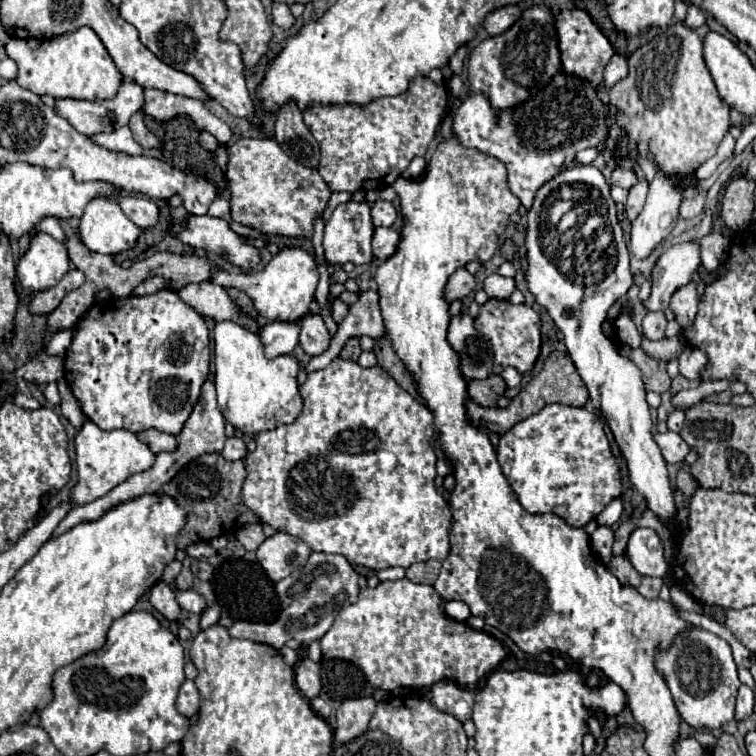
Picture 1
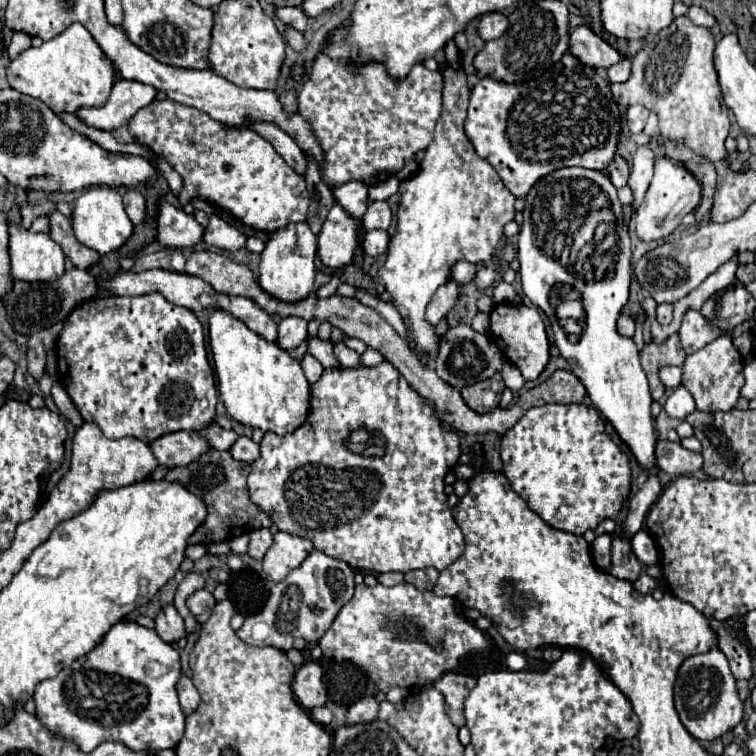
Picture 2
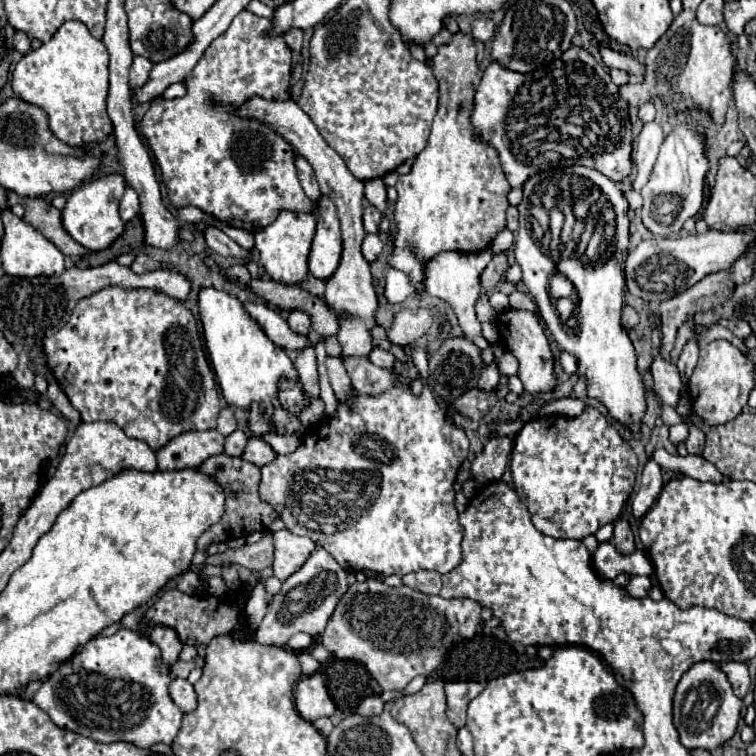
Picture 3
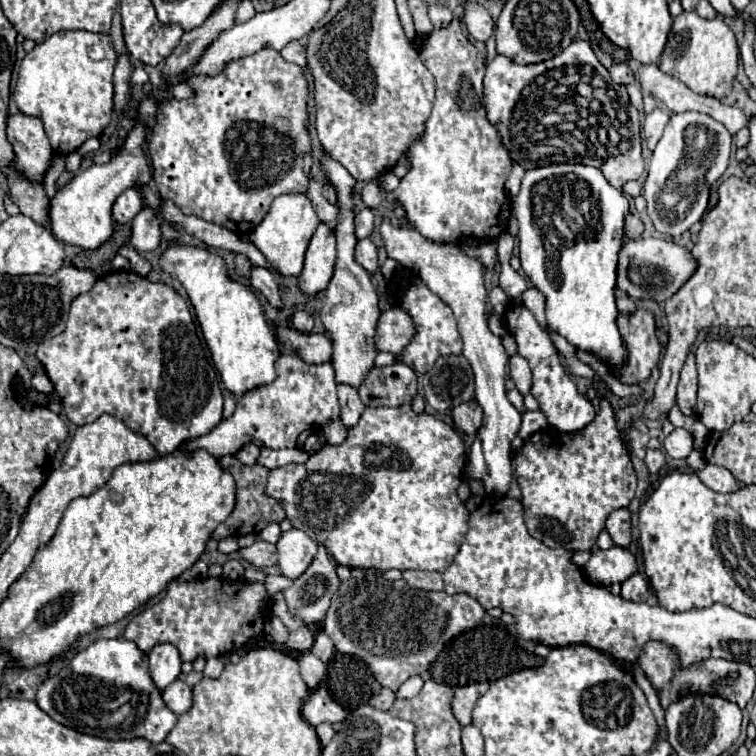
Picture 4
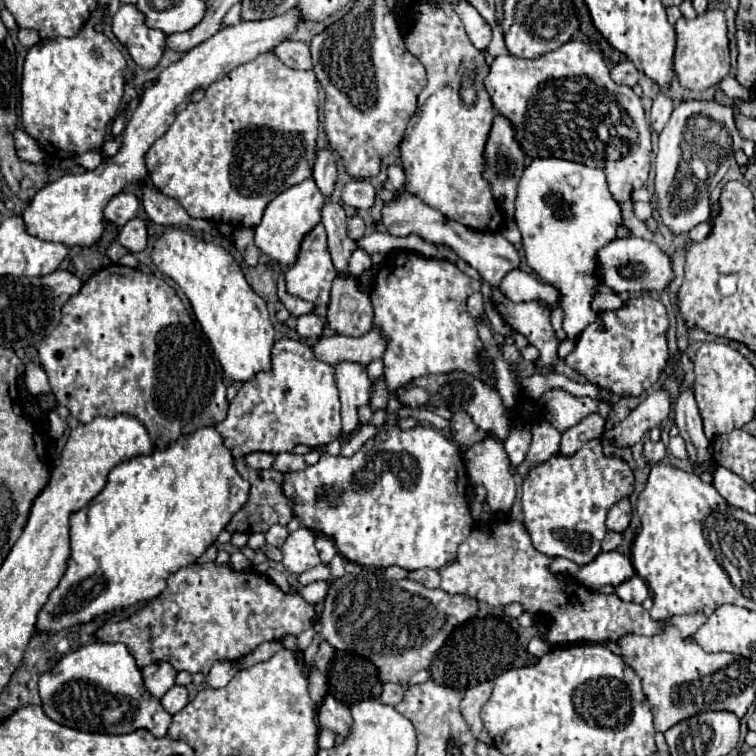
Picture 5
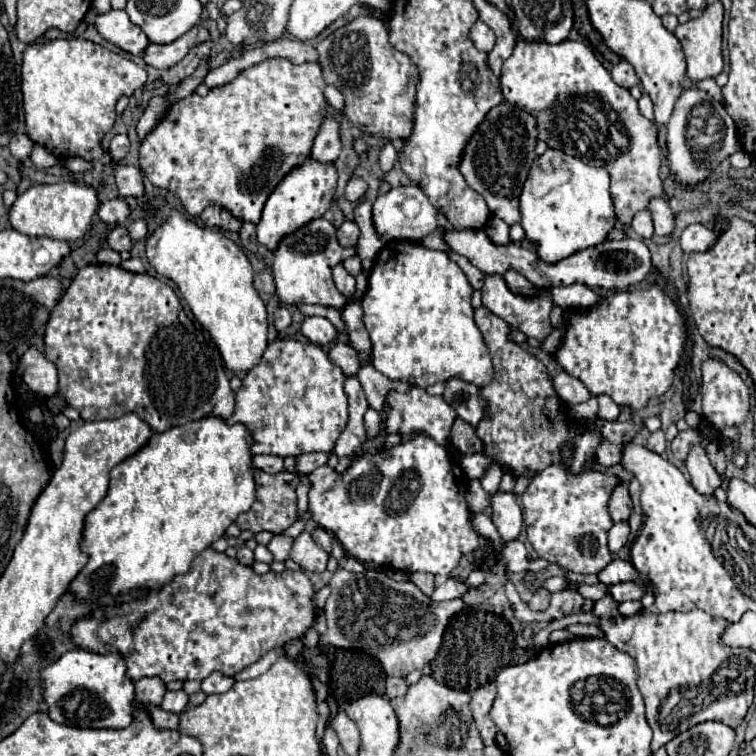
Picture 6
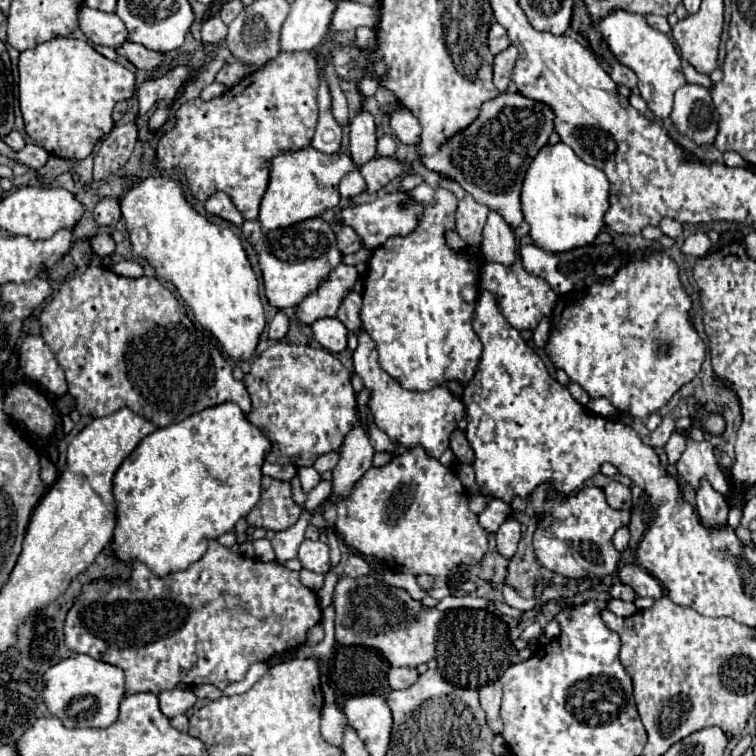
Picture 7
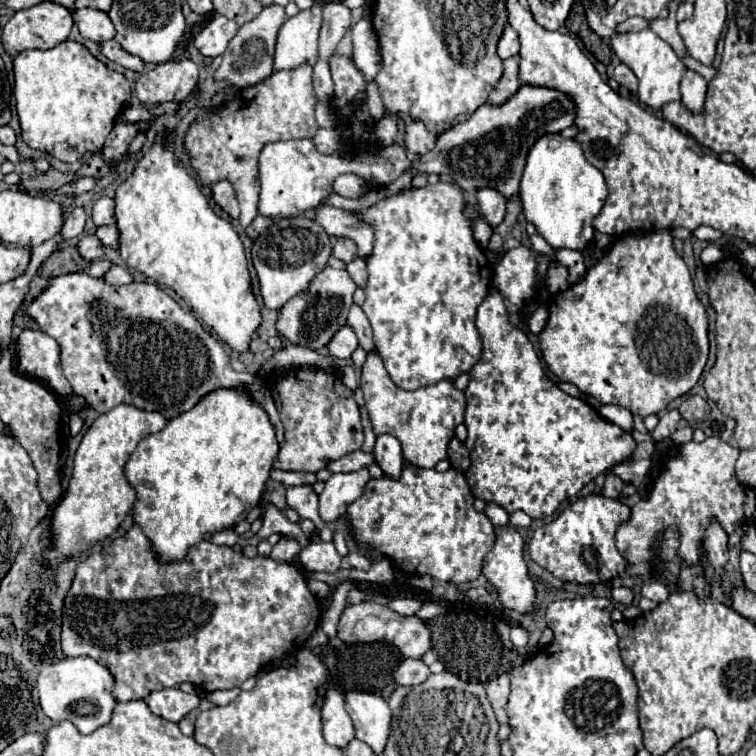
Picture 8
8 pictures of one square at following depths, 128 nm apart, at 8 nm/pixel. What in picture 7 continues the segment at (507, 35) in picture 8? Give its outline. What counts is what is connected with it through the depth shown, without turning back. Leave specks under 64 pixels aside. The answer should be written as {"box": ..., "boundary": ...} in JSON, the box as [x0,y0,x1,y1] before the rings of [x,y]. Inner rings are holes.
{"box":[488,22,510,54],"boundary":[[[490,22],[490,30],[488,30],[488,48],[492,54],[502,52],[502,48],[506,48],[506,44],[510,44],[508,36],[506,36],[506,28],[502,28],[498,22]]]}

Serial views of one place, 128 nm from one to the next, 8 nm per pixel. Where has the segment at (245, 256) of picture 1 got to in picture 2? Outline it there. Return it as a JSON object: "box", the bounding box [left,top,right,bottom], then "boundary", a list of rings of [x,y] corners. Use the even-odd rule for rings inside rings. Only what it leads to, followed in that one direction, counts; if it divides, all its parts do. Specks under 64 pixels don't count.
{"box":[158,200,206,248],"boundary":[[[160,200],[158,212],[158,242],[170,248],[186,248],[202,242],[206,228],[196,222],[192,214],[184,214],[182,208],[176,208]]]}

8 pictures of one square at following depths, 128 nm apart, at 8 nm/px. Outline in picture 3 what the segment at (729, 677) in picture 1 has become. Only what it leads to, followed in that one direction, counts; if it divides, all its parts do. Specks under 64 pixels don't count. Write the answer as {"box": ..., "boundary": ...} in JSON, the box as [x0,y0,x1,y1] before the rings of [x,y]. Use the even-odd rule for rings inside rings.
{"box":[674,662,742,750],"boundary":[[[696,662],[690,670],[684,672],[674,694],[674,724],[682,736],[682,744],[686,744],[690,750],[714,750],[722,746],[736,732],[740,708],[742,700],[732,692],[732,686],[720,668],[720,662]]]}

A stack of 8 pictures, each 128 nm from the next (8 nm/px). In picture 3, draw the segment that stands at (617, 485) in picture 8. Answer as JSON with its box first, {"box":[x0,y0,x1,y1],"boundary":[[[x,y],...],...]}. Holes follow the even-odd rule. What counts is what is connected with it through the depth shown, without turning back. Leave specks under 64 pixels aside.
{"box":[612,520,636,554],"boundary":[[[616,520],[616,522],[614,522],[612,542],[614,542],[614,548],[616,548],[620,554],[632,554],[632,552],[636,550],[636,546],[634,546],[634,536],[632,536],[632,530],[630,530],[630,526],[628,526],[626,520]]]}

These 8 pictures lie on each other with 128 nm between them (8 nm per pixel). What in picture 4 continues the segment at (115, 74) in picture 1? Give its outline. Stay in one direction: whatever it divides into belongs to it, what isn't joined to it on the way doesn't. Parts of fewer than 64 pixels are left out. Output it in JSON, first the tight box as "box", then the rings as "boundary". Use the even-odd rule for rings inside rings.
{"box":[14,30,116,154],"boundary":[[[62,30],[46,38],[42,44],[36,44],[32,52],[28,52],[22,60],[18,82],[14,88],[14,100],[20,108],[20,112],[28,116],[40,116],[44,122],[46,136],[50,138],[50,144],[56,154],[70,154],[78,150],[82,142],[86,142],[92,136],[100,136],[104,128],[112,120],[112,72],[116,64],[116,50],[108,38],[108,34],[92,34],[86,30]],[[92,44],[104,44],[104,58],[102,60],[92,60],[88,56],[88,48]]]}

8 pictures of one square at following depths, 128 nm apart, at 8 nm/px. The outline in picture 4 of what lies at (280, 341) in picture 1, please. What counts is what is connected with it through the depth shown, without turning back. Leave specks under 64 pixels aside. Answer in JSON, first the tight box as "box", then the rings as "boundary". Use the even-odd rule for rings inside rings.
{"box":[292,310,314,332],"boundary":[[[298,310],[298,312],[294,312],[294,316],[292,316],[292,326],[294,326],[298,332],[310,332],[310,330],[314,328],[314,320],[312,320],[312,316],[310,316],[308,312]]]}

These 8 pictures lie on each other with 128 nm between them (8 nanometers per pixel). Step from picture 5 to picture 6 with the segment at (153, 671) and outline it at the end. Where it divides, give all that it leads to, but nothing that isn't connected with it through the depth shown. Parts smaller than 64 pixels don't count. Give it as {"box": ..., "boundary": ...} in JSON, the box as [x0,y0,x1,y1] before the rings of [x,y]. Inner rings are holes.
{"box":[136,676,166,706],"boundary":[[[148,676],[136,682],[136,700],[142,706],[158,706],[164,698],[166,684],[158,676]]]}

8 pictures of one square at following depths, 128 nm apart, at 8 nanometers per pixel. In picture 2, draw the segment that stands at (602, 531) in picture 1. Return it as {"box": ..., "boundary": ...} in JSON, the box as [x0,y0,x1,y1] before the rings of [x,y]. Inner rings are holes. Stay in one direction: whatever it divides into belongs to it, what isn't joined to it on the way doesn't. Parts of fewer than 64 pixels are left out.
{"box":[592,534,612,570],"boundary":[[[610,534],[596,536],[596,540],[592,542],[594,562],[602,570],[610,570],[610,542],[612,542],[612,536]]]}

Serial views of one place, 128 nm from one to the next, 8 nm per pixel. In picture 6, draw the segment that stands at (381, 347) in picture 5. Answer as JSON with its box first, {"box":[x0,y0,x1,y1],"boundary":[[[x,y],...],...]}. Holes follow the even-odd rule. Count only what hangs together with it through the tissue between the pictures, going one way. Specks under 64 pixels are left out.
{"box":[328,342,362,376],"boundary":[[[334,342],[328,350],[328,358],[340,366],[344,370],[346,376],[352,376],[352,374],[358,374],[358,370],[362,368],[360,364],[360,354],[350,346],[350,344],[344,344],[344,342]]]}

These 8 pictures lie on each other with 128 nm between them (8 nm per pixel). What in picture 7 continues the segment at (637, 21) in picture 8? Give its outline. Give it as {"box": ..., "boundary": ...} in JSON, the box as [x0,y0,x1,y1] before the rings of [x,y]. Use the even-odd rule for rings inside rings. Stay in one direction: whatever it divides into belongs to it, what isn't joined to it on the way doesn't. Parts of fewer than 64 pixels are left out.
{"box":[646,14,672,34],"boundary":[[[648,14],[648,16],[646,16],[646,20],[648,20],[648,24],[650,24],[652,28],[656,28],[656,30],[660,30],[660,32],[664,32],[664,34],[668,34],[668,32],[672,30],[672,26],[668,24],[668,20],[666,20],[664,16],[654,16],[654,14]]]}

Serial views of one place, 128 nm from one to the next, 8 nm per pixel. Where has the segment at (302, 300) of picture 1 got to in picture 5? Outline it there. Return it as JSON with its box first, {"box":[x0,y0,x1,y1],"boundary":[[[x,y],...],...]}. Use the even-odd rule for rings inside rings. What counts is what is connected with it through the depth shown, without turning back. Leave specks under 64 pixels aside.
{"box":[256,180,326,268],"boundary":[[[304,180],[288,190],[284,190],[282,194],[278,194],[264,210],[264,218],[262,222],[256,226],[256,246],[274,262],[278,262],[280,266],[288,268],[296,262],[298,258],[298,250],[302,244],[302,238],[320,222],[320,210],[322,204],[326,202],[326,198],[322,196],[322,192],[316,188],[314,180]]]}

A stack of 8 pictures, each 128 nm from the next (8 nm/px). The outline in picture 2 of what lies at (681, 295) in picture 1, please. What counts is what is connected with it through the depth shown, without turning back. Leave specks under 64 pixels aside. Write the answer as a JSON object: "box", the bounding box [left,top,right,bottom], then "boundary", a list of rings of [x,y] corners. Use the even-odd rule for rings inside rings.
{"box":[680,310,722,354],"boundary":[[[686,310],[684,312],[684,320],[680,326],[680,342],[682,348],[690,354],[696,352],[698,348],[704,348],[708,342],[716,340],[716,336],[722,332],[718,328],[714,328],[698,310]]]}

